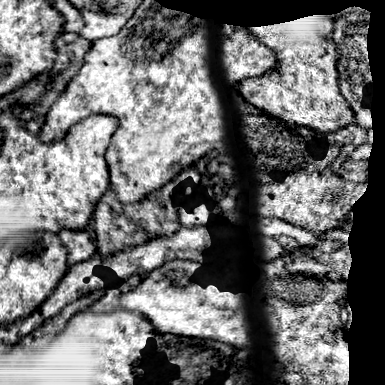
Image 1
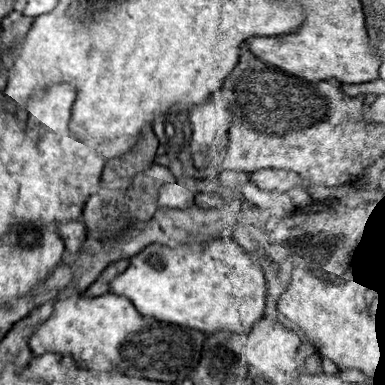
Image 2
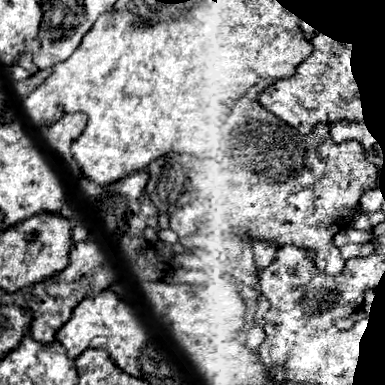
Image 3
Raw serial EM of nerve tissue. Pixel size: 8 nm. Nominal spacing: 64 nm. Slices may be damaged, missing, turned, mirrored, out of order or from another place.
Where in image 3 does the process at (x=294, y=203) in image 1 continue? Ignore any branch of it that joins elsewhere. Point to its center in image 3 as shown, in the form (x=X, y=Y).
(x=294, y=188)

